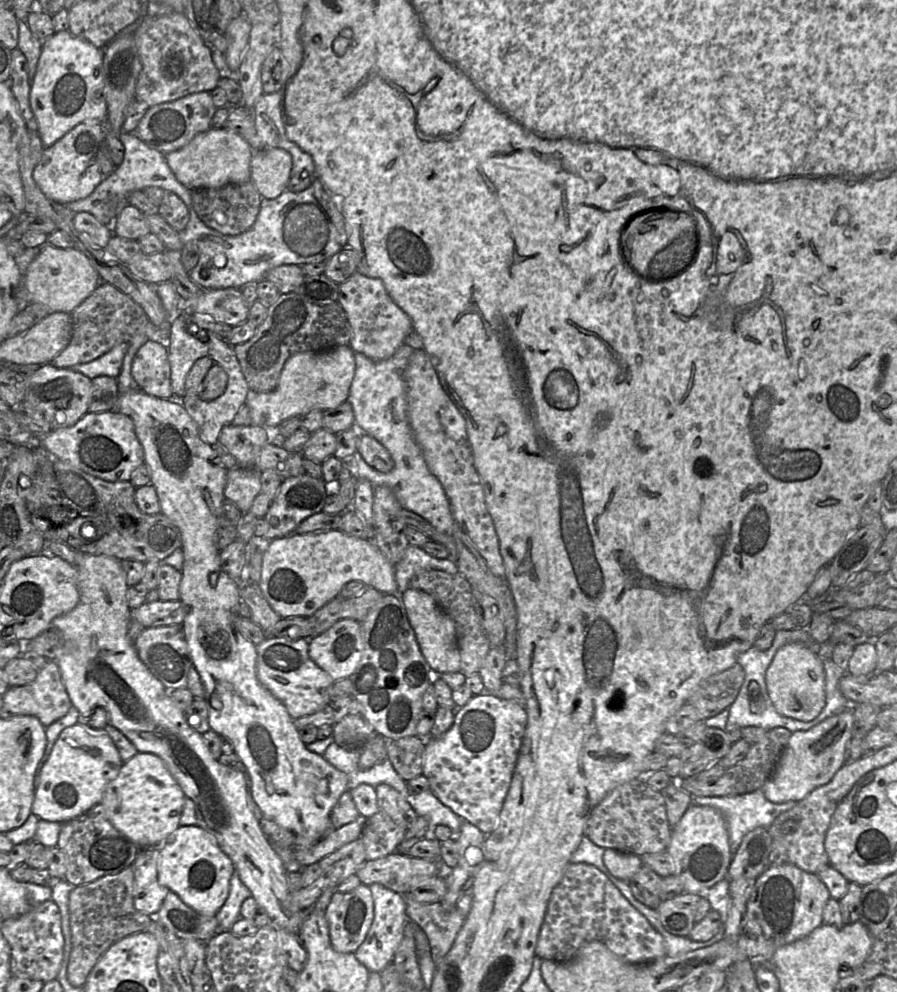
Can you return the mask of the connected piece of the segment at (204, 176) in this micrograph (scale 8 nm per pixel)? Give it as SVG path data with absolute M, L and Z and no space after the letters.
M210 128L182 148L165 155L175 178L190 190L220 188L251 181L250 162L254 151L239 134L226 128Z

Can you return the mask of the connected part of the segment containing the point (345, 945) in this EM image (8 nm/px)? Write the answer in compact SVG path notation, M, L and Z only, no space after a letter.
M360 884L347 893L335 892L325 910L333 948L355 953L366 938L374 917L369 886Z

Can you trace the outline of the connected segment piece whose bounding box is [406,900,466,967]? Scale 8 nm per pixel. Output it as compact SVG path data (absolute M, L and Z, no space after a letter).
M406 900L406 915L427 935L431 954L438 965L451 950L466 917L457 909L446 909L441 902L422 904Z

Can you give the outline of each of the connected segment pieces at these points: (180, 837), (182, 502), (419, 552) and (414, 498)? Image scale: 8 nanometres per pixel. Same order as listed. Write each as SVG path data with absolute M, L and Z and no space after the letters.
M198 825L179 826L159 847L157 879L197 913L216 916L229 894L230 878L235 869L230 858L220 849L213 835Z
M140 389L131 390L119 394L117 399L117 411L129 416L135 426L135 432L139 442L144 450L144 462L150 471L151 485L154 486L161 507L161 513L167 516L180 530L182 537L182 546L184 554L184 562L182 569L182 579L180 583L180 601L182 601L187 609L187 615L183 621L182 627L185 633L185 638L190 652L193 667L198 671L204 691L204 699L208 708L209 728L219 735L229 737L234 745L234 752L240 757L246 767L247 775L251 781L252 798L262 811L263 816L275 821L281 827L291 831L296 837L296 848L310 848L320 839L322 839L331 828L331 812L338 802L341 795L348 790L349 777L346 773L332 766L323 755L316 754L307 749L306 744L299 737L299 730L294 725L294 719L289 715L285 705L277 699L267 688L265 688L258 680L256 674L257 651L256 645L247 640L235 627L237 614L237 604L240 600L237 580L233 580L221 568L220 551L216 544L216 534L218 526L218 518L221 513L222 504L225 500L224 489L227 482L227 469L221 464L216 463L216 453L213 447L200 438L199 428L193 419L187 413L185 407L181 404L168 401L148 395Z
M410 544L403 558L394 567L397 592L392 595L398 598L401 598L402 593L409 588L411 578L422 570L436 569L450 574L458 573L457 565L450 559L433 557L421 547Z
M403 343L390 358L379 361L354 352L355 373L347 401L353 408L355 428L379 441L394 461L393 469L383 473L367 464L356 451L353 457L356 461L357 477L367 479L373 487L389 487L402 508L420 515L439 532L451 535L455 519L448 498L438 479L429 471L408 419L404 371L413 351L413 347Z

